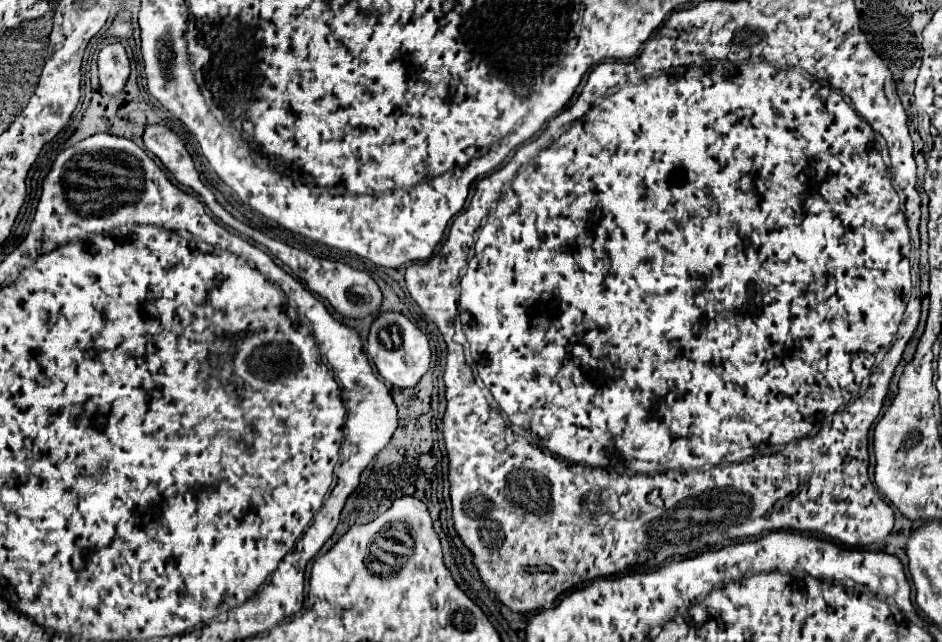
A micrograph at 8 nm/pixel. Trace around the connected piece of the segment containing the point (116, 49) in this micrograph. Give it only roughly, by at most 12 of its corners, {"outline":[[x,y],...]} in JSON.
{"outline":[[119,42],[99,52],[99,80],[119,94],[129,78],[129,58]]}

